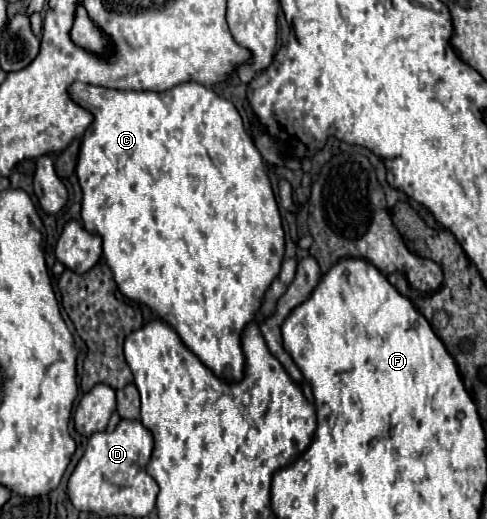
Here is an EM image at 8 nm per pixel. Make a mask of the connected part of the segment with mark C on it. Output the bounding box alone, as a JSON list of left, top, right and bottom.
[69,82,285,382]

